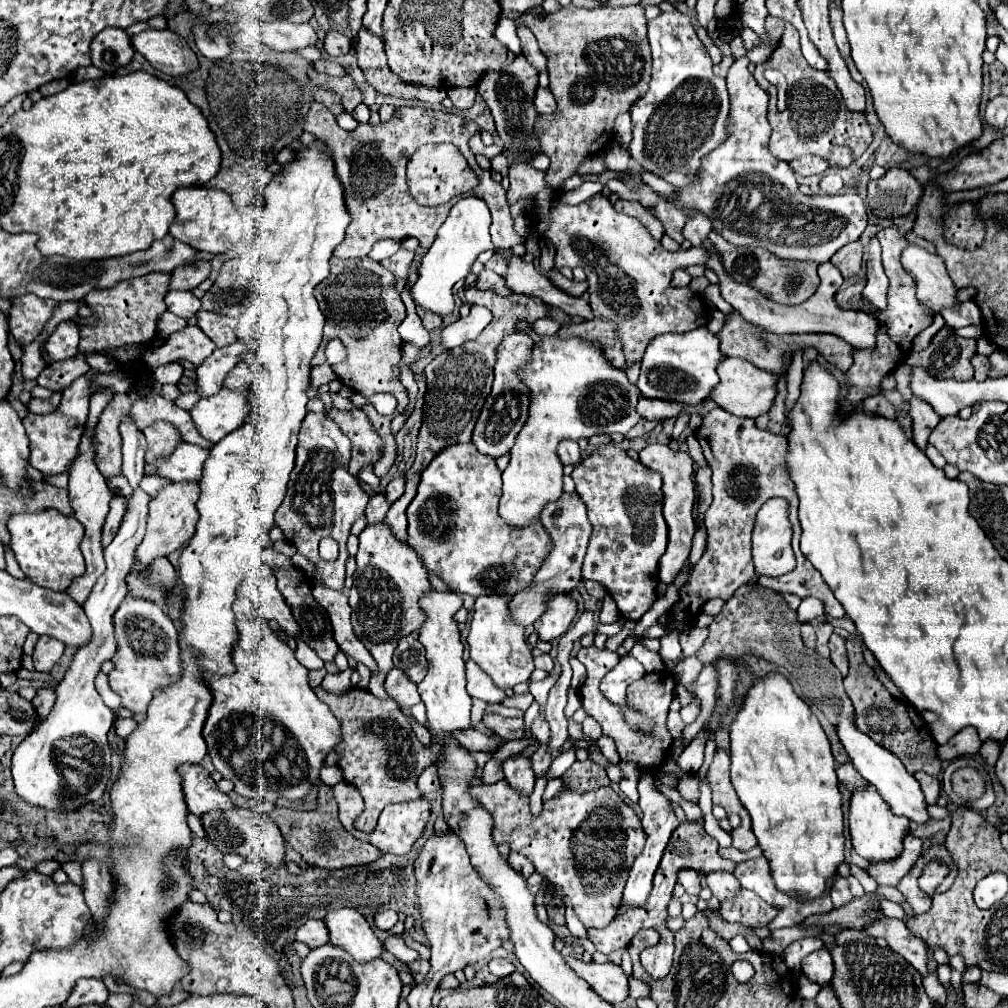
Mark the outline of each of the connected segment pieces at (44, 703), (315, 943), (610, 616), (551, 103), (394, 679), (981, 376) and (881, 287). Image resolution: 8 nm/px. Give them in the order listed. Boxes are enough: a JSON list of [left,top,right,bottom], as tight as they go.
[[31,688,55,722],[297,920,329,948],[599,595,619,624],[535,88,555,114],[385,666,421,708],[971,354,989,380],[863,236,889,308]]

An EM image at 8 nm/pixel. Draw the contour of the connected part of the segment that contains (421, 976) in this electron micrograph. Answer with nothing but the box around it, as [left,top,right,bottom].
[409,960,431,982]

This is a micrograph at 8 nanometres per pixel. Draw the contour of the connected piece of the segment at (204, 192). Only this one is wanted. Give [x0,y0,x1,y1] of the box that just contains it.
[169,186,257,254]

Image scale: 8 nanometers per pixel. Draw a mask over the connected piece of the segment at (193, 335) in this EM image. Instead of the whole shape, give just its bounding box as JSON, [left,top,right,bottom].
[143,326,217,370]

